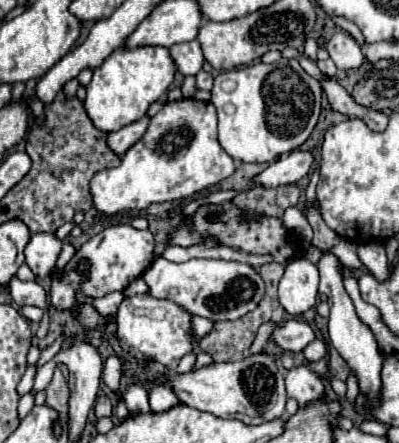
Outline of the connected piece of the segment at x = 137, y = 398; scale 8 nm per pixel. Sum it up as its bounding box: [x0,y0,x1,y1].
[124,384,150,414]

